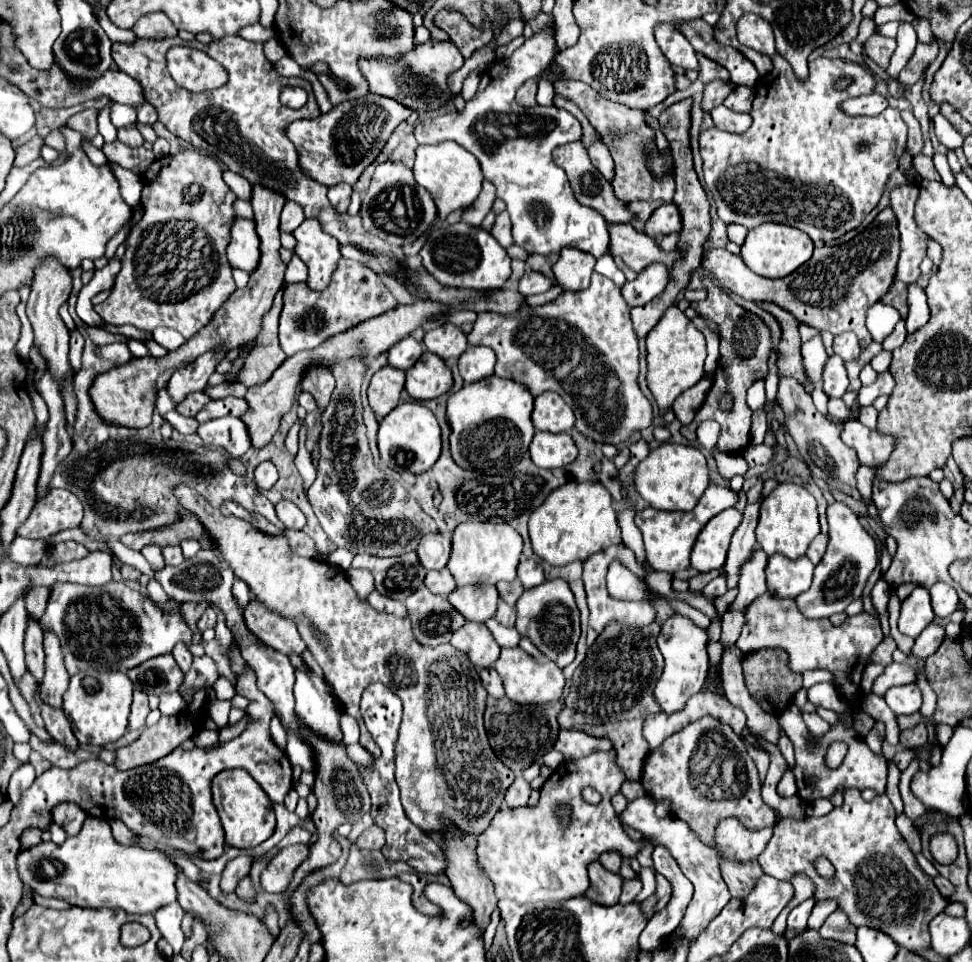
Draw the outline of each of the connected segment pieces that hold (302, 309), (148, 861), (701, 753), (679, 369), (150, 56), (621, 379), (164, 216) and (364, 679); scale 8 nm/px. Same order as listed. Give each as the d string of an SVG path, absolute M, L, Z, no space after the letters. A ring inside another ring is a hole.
M348 259L338 261L338 267L332 273L332 279L326 289L312 291L308 283L292 283L288 285L284 297L286 297L286 303L282 309L284 333L282 333L282 321L280 321L280 347L288 357L292 357L302 349L318 347L328 337L348 331L362 321L384 315L398 307L398 301L386 289L378 273L374 273L372 269L360 263L352 263Z
M86 817L82 831L62 845L38 843L18 855L20 879L42 897L64 899L70 905L94 909L124 909L128 913L156 913L160 907L178 901L176 881L180 867L156 849L122 845L112 837L104 819Z
M702 717L682 731L666 737L664 743L648 755L642 785L652 799L670 799L672 815L684 819L708 845L712 845L718 819L728 815L740 819L740 823L748 829L776 825L776 813L762 801L760 777L754 761L748 759L742 739L714 717ZM722 763L726 763L724 775L720 773Z
M672 305L666 309L666 315L660 319L660 323L656 323L654 329L648 333L646 349L648 349L646 381L658 403L660 417L664 417L664 413L672 411L674 399L702 379L706 359L706 339L704 333L676 305Z
M232 35L224 39L224 43L210 43L210 45L198 45L182 41L182 45L190 45L196 49L206 51L212 59L220 61L224 69L230 75L230 81L216 89L206 93L190 93L182 87L178 87L166 69L166 51L172 45L180 45L180 37L172 39L136 39L134 43L114 43L112 45L112 57L120 71L130 75L134 81L142 85L144 99L156 107L158 121L164 123L168 131L182 137L184 141L192 143L196 149L206 149L210 155L220 159L230 171L242 175L252 185L268 187L280 195L284 195L288 201L296 201L308 219L318 219L322 229L336 237L340 245L344 243L356 243L358 247L364 247L370 251L378 263L388 271L396 267L396 257L392 253L380 255L380 243L382 239L376 239L374 235L368 235L362 227L362 219L358 215L350 213L338 213L328 197L328 187L308 177L298 161L298 153L292 145L292 141L284 135L284 127L294 119L312 119L320 115L320 107L316 103L312 83L302 77L282 77L274 71L272 63L264 57L262 43L252 43L242 39L240 35ZM286 85L300 85L308 91L308 103L300 109L284 107L278 101L278 95L282 87Z
M600 273L592 275L590 287L582 291L566 291L556 301L542 307L524 305L510 315L478 313L474 329L468 333L470 345L486 345L496 351L496 375L524 383L538 397L544 391L556 391L572 407L576 429L596 443L622 443L632 431L652 423L652 405L638 387L638 335L632 327L630 307L620 289Z
M180 151L174 157L168 155L156 159L144 171L144 215L132 227L124 243L126 253L122 259L122 269L116 277L110 297L94 307L96 313L116 327L134 325L140 331L152 333L156 327L164 325L176 329L186 339L196 335L204 325L210 323L212 315L224 305L224 301L236 289L232 269L226 259L226 247L230 243L230 223L234 219L234 199L236 195L224 183L222 169L216 159L204 157L198 151Z
M178 487L176 497L180 499L182 507L188 507L206 527L206 531L212 535L216 543L216 551L228 561L234 575L248 583L252 593L258 597L260 603L264 603L266 609L278 613L284 619L292 619L298 625L300 637L318 661L318 665L324 671L326 683L332 687L336 699L340 701L344 713L354 717L360 725L360 745L376 757L380 753L380 747L372 741L372 735L368 733L362 717L360 717L360 697L362 691L372 683L384 683L404 703L404 715L400 725L400 735L396 741L396 783L400 787L400 801L404 805L404 811L408 819L418 825L426 833L444 833L448 831L442 819L448 819L448 823L464 837L464 835L480 835L486 831L494 815L500 811L502 799L510 783L514 781L514 773L496 759L486 731L482 723L484 707L486 707L486 689L478 677L476 667L464 655L462 651L456 651L450 643L428 647L416 641L412 635L412 627L408 617L398 619L388 613L380 613L372 609L366 601L358 601L352 585L346 579L346 573L330 563L312 561L306 557L300 557L292 553L288 539L284 537L268 537L260 531L256 531L250 523L226 515L222 511L216 511L214 507L208 507L196 491L190 487ZM320 625L320 629L326 633L330 647L324 649L318 645L312 637L312 627Z

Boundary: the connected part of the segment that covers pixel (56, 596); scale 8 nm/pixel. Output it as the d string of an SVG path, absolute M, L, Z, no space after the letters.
M76 583L52 585L52 595L40 623L56 631L70 675L86 669L130 671L146 659L170 653L176 643L192 643L192 629L186 625L176 601L166 611L130 587L126 587L126 595L116 595L116 583L102 587Z

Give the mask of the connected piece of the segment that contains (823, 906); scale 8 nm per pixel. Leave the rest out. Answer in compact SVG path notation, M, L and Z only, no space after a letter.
M826 899L826 901L818 901L810 913L808 919L808 929L820 929L824 919L838 907L838 903L834 899Z

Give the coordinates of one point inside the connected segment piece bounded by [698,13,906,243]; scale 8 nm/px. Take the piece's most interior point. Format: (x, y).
(804, 162)

